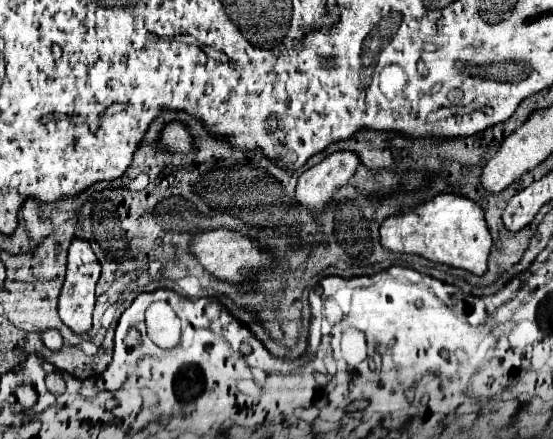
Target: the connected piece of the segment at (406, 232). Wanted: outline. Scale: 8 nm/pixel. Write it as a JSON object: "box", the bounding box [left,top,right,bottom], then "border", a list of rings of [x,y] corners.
{"box":[380,194,492,276],"border":[[[440,194],[418,208],[386,218],[380,226],[380,242],[392,252],[416,254],[438,264],[468,270],[476,276],[486,272],[488,254],[492,248],[492,236],[488,232],[482,208],[476,202],[456,194]]]}

